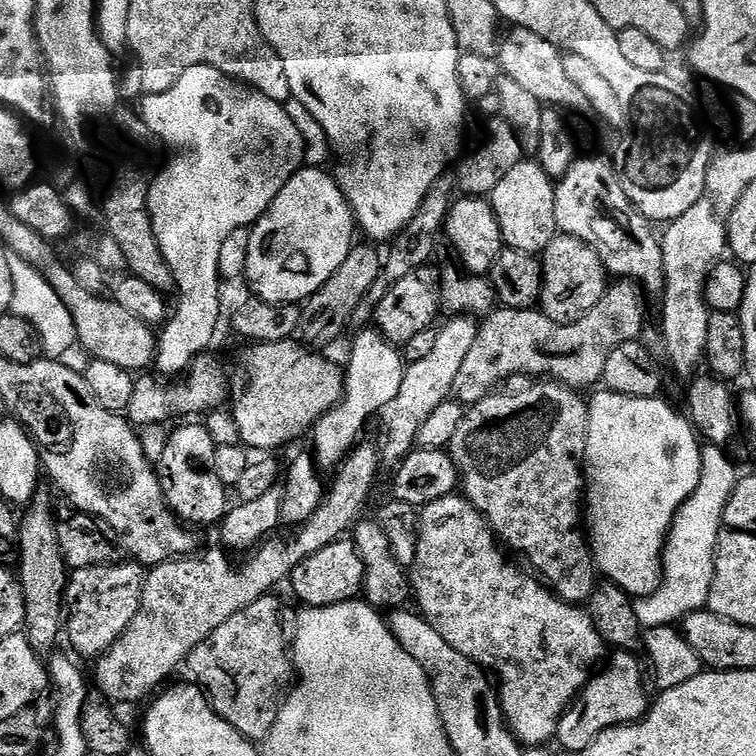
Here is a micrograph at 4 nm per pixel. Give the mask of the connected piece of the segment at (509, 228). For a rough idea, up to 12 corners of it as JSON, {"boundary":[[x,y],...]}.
{"boundary":[[521,160],[490,193],[505,248],[536,256],[558,234],[556,184]]}

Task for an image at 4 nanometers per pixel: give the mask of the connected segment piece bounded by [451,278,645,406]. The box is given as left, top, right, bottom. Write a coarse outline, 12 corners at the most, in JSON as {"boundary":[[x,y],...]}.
{"boundary":[[617,279],[578,322],[530,308],[483,317],[451,399],[511,376],[591,389],[643,337],[639,284]]}

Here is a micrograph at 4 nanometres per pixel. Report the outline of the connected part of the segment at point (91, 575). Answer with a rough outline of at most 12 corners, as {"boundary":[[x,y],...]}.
{"boundary":[[146,568],[71,573],[66,636],[77,657],[103,656],[134,622]]}

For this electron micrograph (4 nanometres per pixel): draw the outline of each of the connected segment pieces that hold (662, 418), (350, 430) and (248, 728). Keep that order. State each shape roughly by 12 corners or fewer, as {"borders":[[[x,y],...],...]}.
{"borders":[[[596,391],[586,539],[649,596],[702,444],[664,398]],[[360,330],[344,399],[316,423],[314,459],[339,469],[401,389],[397,345]],[[272,594],[186,661],[215,712],[268,739],[297,613]]]}

